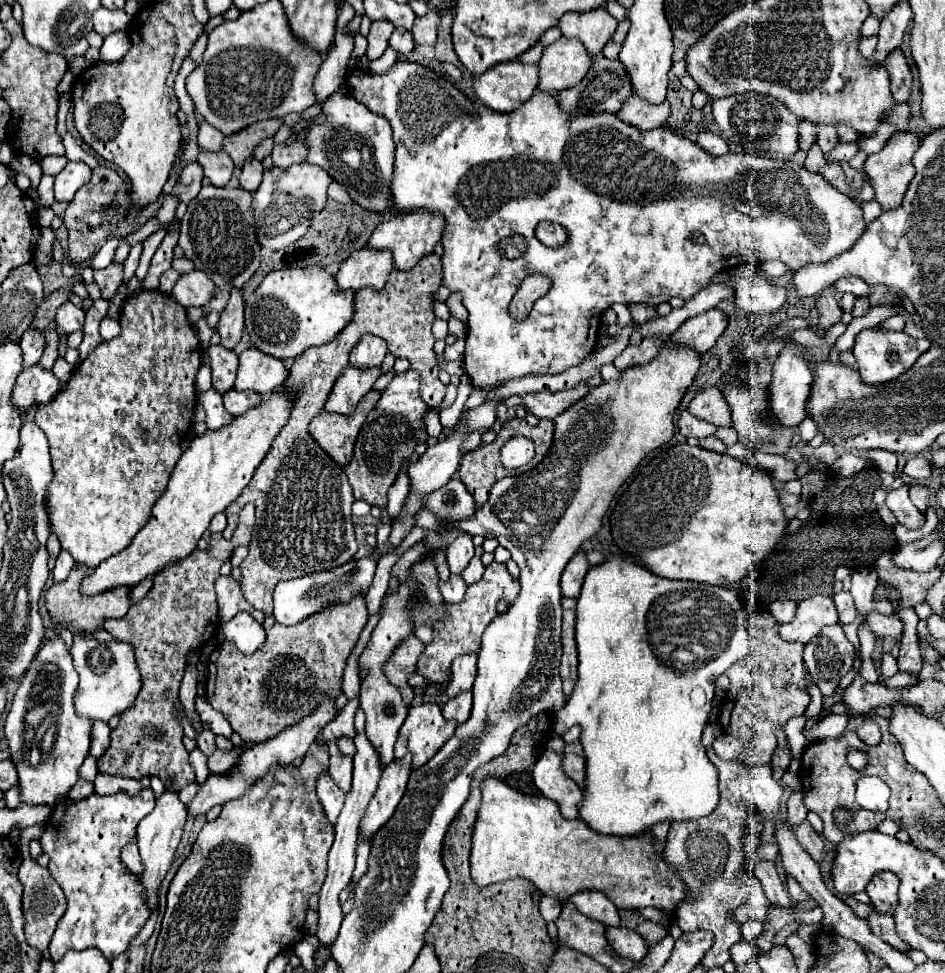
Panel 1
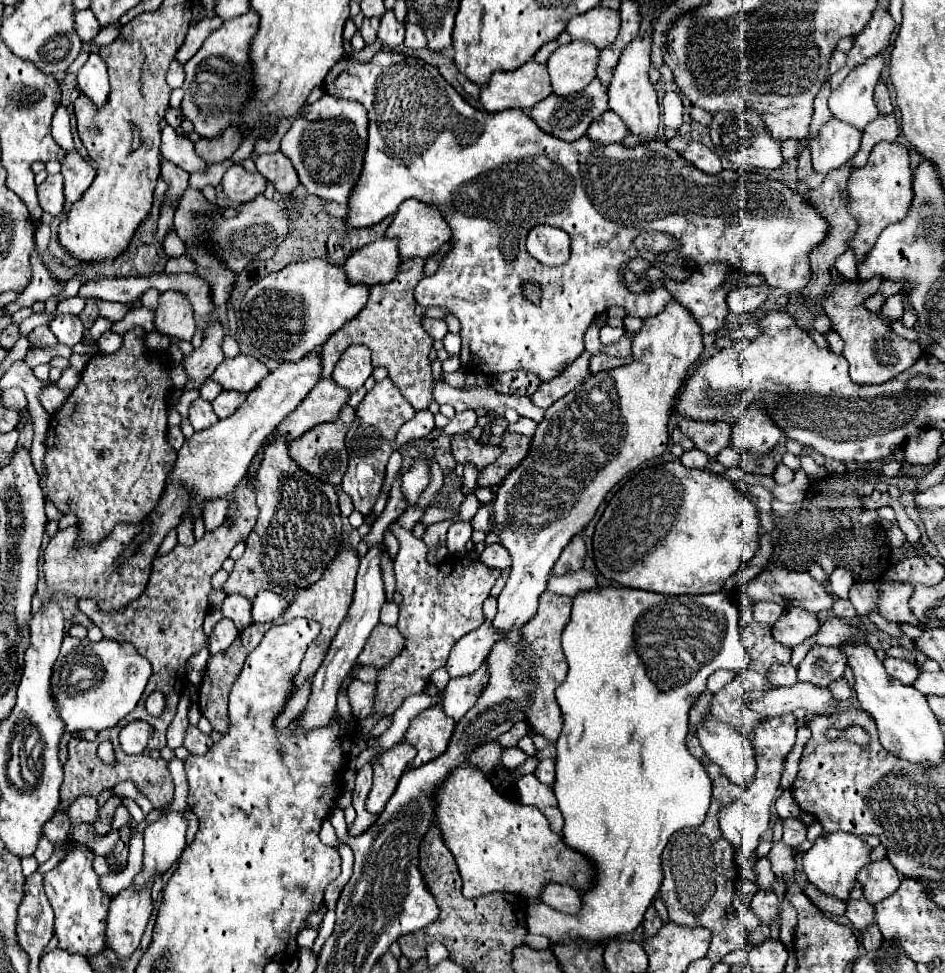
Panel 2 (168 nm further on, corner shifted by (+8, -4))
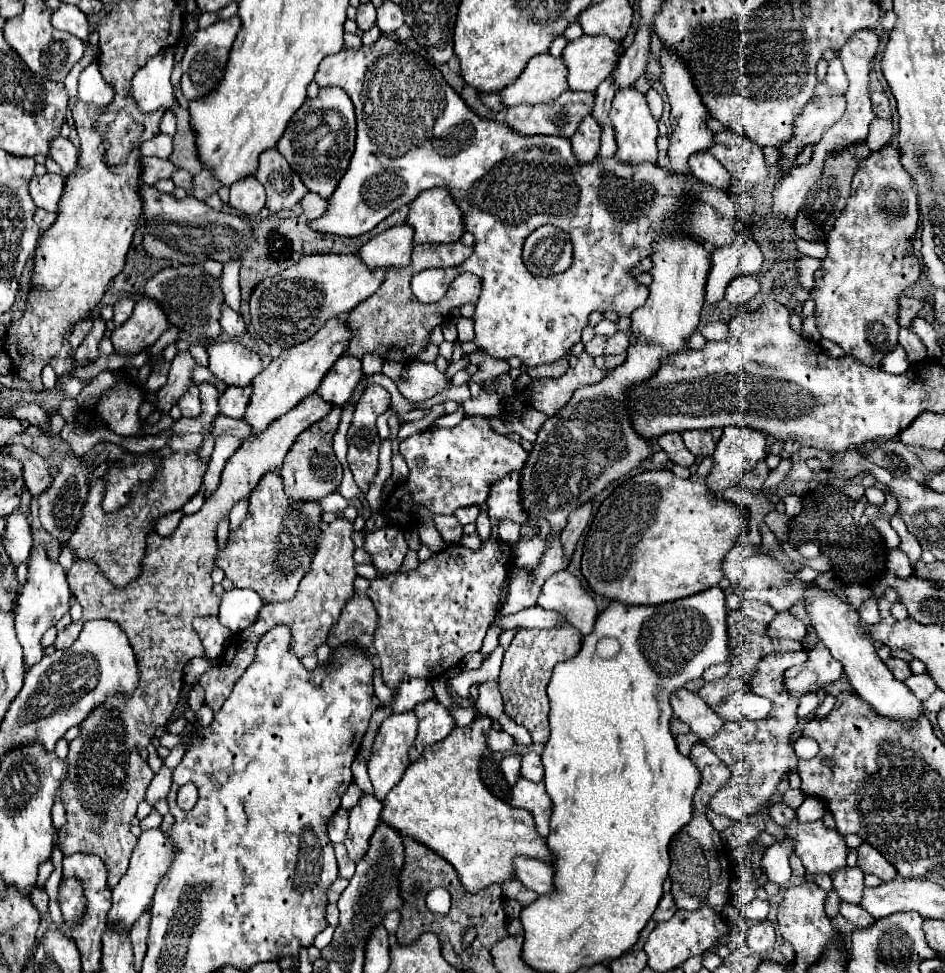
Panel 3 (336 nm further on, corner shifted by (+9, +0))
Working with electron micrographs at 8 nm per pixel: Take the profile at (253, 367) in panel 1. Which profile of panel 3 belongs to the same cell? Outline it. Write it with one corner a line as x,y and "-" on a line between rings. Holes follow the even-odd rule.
220,341
208,345
206,349
210,355
208,369
214,373
214,377
222,379
226,385
246,387
264,369
262,359
254,351
246,349
236,341
226,343

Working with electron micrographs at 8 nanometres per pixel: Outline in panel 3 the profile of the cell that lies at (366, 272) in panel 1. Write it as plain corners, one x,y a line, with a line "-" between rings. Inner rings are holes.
396,225
386,229
384,233
372,237
360,249
362,261
370,269
378,267
406,267
412,257
414,229
410,225

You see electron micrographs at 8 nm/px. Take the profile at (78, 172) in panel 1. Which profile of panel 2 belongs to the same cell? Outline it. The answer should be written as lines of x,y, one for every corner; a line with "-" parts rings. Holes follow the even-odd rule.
61,173
49,175
37,187
37,193
39,193
39,201
41,201
43,211
47,211
51,215
61,215
63,203
65,203
65,197
63,197
63,175

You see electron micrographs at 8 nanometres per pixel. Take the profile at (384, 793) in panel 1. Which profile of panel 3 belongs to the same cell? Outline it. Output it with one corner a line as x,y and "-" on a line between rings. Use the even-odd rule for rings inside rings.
406,711
406,713
392,713
388,719
382,721
380,729
378,729
378,735
374,739
374,747
372,747
372,757
368,761
368,775
370,775
370,781
374,785
374,791
376,791
376,799
378,801
384,801
384,797
388,795
388,791
398,785
398,781
402,779
406,767
410,765
410,759
408,759
408,749
412,747
414,743
414,733
416,733
416,717
412,711

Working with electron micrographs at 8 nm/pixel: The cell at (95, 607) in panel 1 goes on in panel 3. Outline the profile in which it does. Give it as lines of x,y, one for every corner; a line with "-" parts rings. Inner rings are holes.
174,451
170,457
164,457
160,461
152,483
134,485
130,491
130,503
112,513
106,513
102,509
106,481
102,477
94,479
90,483
84,517
78,523
78,529
74,531
74,537
66,543
66,547
74,549
74,555
78,559
92,559
116,587
126,587
140,573
140,561
146,549
146,537
152,531
152,523
166,513
182,509
184,503
188,503
188,499
198,493
204,471
206,465
200,461
198,451
194,453

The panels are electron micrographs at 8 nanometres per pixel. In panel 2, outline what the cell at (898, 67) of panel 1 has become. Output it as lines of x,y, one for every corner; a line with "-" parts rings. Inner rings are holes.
879,79
877,87
875,87
875,105
877,105
879,113
893,113
891,95
889,95
889,89
887,89
887,85
885,85
883,79

